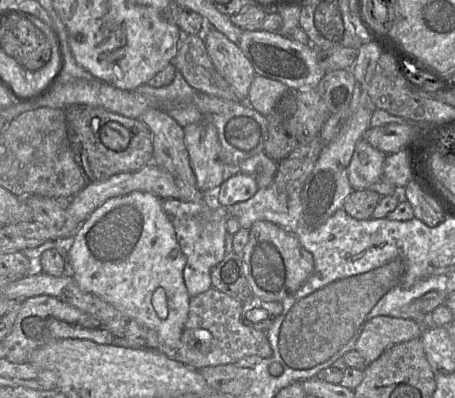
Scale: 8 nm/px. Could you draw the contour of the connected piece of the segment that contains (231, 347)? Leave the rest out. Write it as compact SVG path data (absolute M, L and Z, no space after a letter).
M214 287L190 298L188 319L184 325L179 347L171 355L186 366L200 370L208 366L235 364L251 355L272 356L266 332L246 326L241 320L242 305Z

